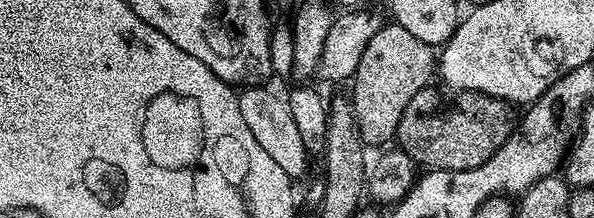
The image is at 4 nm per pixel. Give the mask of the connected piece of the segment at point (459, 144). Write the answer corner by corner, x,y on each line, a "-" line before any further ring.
460,92
454,97
455,105
443,112
427,112
424,116
418,116
414,107
407,108
405,114
401,114
401,122
395,131
395,140
398,147
411,157
416,165
427,170
473,170
481,166
481,162
489,162
489,158
507,141
513,127
513,120
507,111
508,105
504,101
497,100
493,96
486,96
480,92

